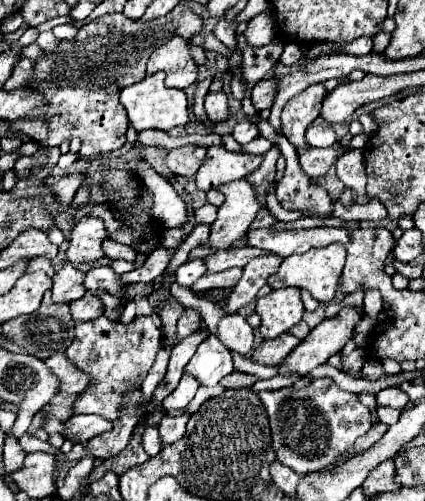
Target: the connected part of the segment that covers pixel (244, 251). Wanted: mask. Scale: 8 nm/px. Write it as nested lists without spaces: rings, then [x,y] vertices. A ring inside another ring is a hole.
[[[241,247],[241,249],[229,249],[229,251],[217,251],[217,255],[209,255],[205,259],[207,263],[207,273],[217,273],[217,271],[225,271],[231,267],[245,267],[249,263],[249,259],[253,257],[261,257],[261,255],[271,255],[269,251],[261,251],[261,249],[251,249],[251,247]]]

